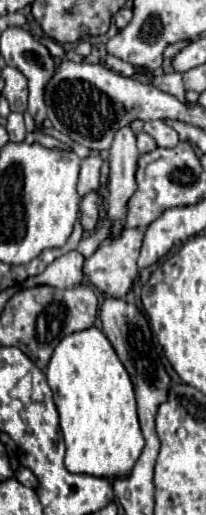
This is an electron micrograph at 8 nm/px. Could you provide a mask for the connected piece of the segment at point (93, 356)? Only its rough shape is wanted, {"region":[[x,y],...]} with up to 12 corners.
{"region":[[103,331],[49,361],[65,467],[129,477],[145,439]]}

